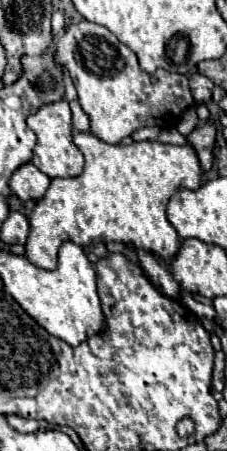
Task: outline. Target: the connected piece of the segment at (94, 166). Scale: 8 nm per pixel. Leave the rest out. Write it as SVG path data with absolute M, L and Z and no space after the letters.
M75 133L73 143L85 157L85 167L79 177L73 179L51 179L51 185L41 201L29 215L29 237L25 243L25 257L47 271L57 267L57 251L65 241L73 241L79 247L93 247L95 241L119 241L133 245L149 255L157 255L167 261L179 251L179 235L165 219L165 207L171 195L179 189L199 189L201 167L191 145L163 145L163 143L133 143L133 145L109 145L99 141L91 133Z

